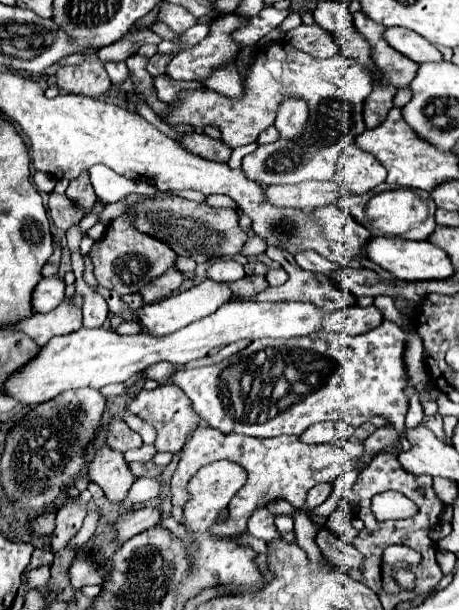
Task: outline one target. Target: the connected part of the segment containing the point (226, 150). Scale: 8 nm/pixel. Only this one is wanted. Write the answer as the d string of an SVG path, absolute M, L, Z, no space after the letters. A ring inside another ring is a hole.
M185 134L181 138L181 144L189 152L215 162L229 162L229 156L231 156L231 148L227 144L223 144L221 140L209 138L205 134Z

